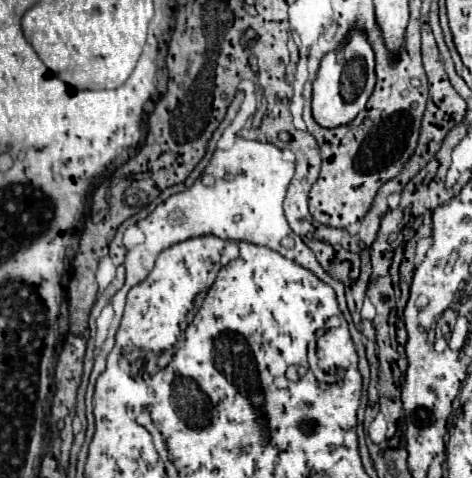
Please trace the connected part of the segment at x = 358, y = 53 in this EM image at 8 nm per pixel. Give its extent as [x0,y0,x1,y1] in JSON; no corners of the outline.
[312,30,376,128]

